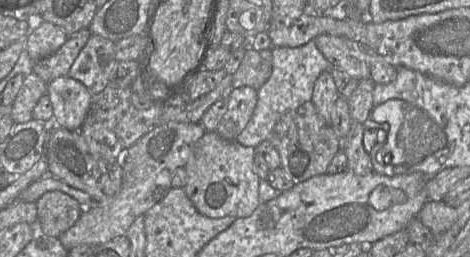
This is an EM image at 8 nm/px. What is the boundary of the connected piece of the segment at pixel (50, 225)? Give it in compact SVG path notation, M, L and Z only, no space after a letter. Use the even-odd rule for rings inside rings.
M60 191L45 193L36 207L38 235L47 239L58 239L75 225L83 212L75 199Z

